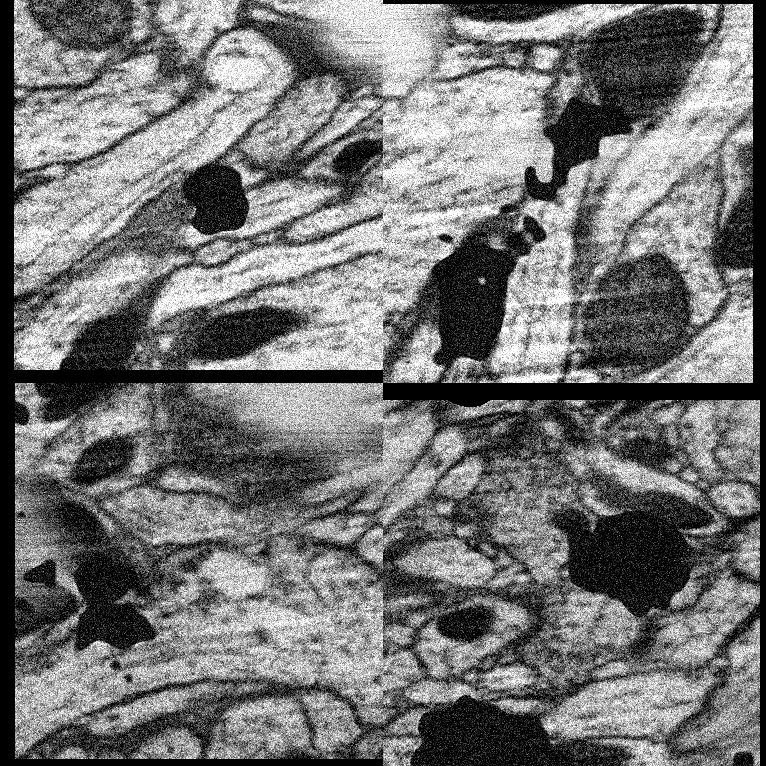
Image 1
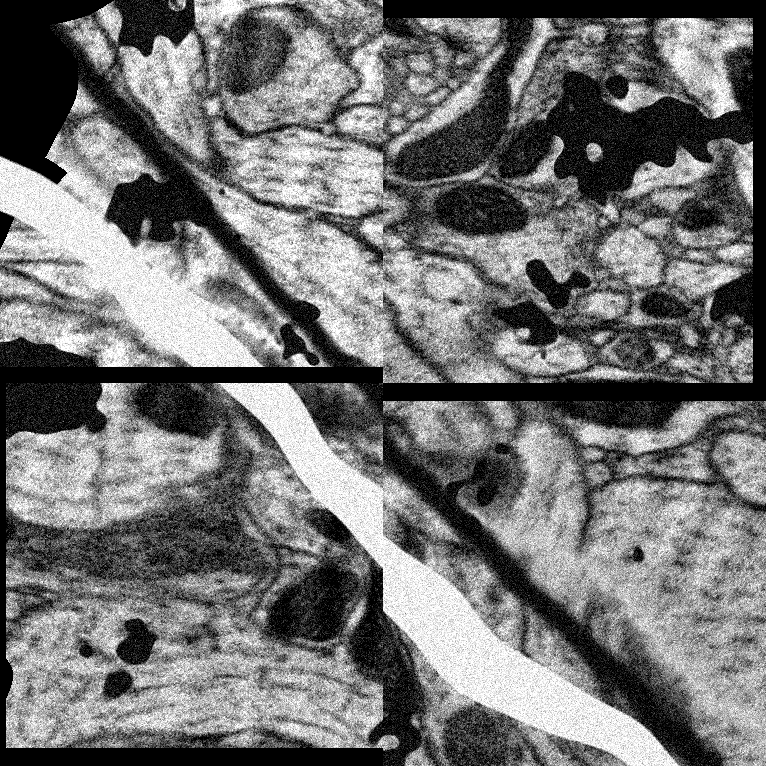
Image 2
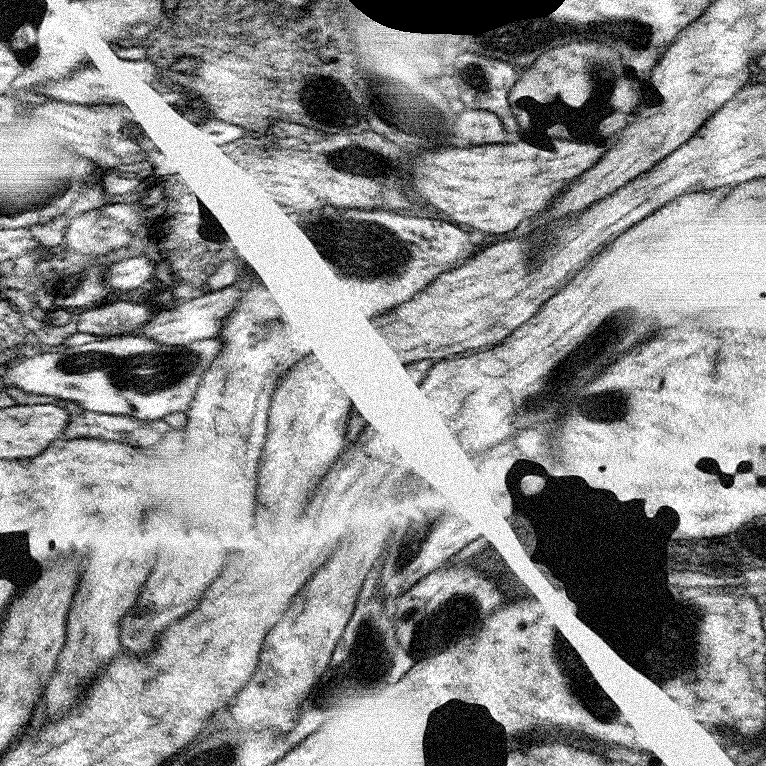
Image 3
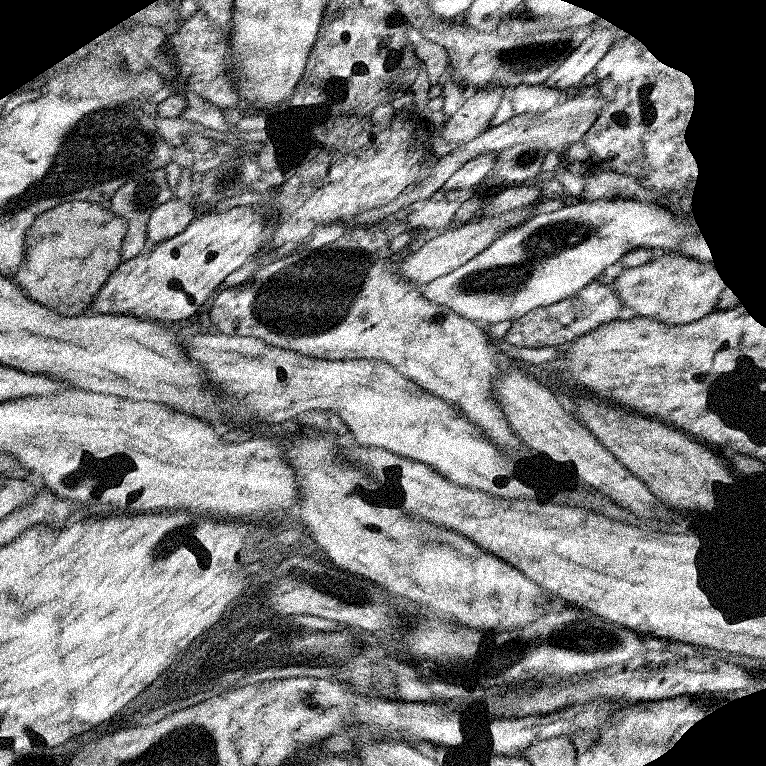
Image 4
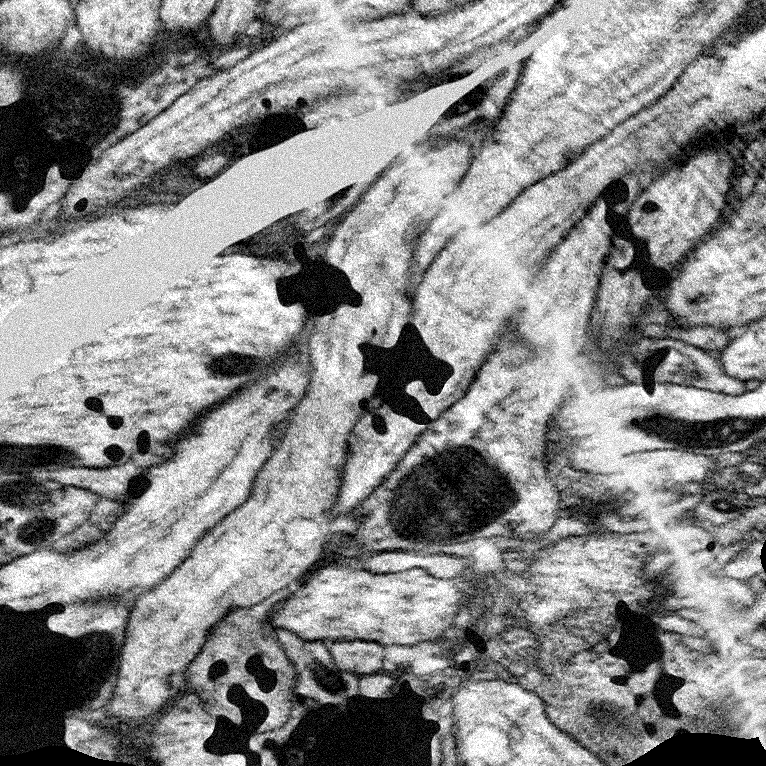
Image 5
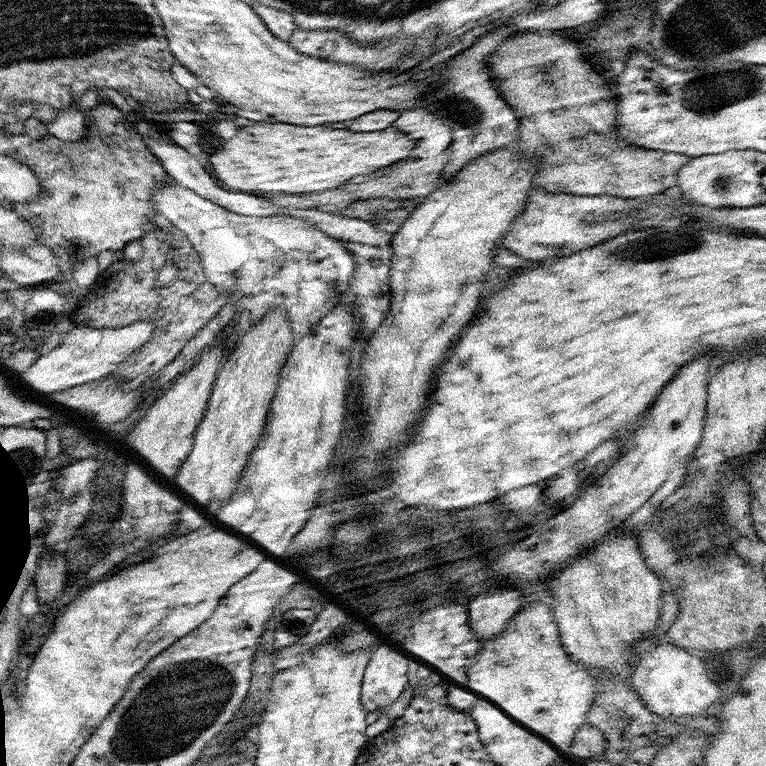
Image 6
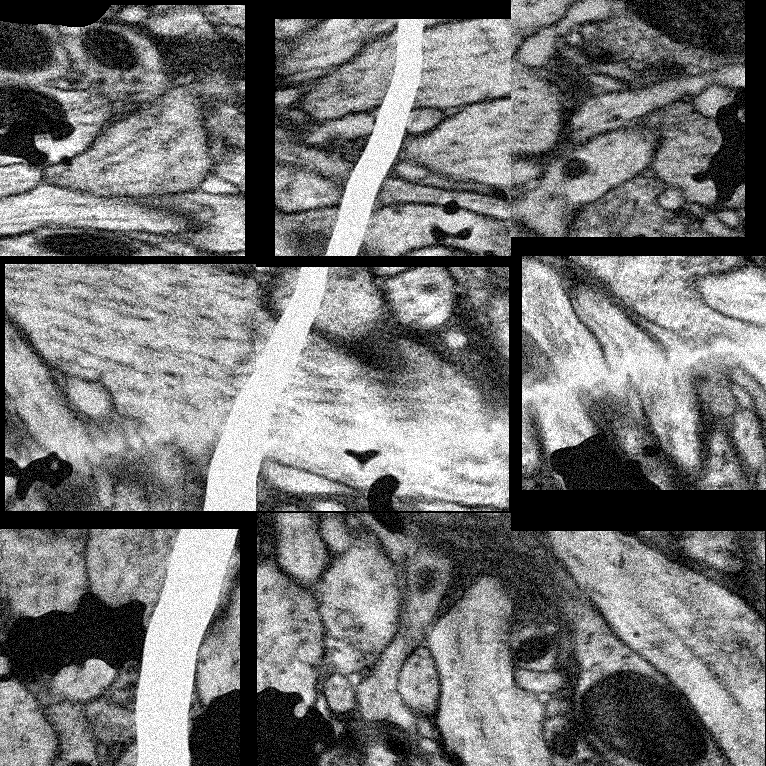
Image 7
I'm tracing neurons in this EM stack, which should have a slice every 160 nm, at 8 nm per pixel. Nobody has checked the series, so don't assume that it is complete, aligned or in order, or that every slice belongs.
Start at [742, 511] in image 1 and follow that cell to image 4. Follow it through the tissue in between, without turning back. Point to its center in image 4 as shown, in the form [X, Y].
[168, 219]

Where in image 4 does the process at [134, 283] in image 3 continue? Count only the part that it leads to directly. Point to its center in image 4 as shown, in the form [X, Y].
[470, 175]

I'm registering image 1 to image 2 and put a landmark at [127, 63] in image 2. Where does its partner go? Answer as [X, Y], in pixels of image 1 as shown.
[231, 0]

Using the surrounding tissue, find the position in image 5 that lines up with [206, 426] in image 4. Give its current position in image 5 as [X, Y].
[281, 452]

